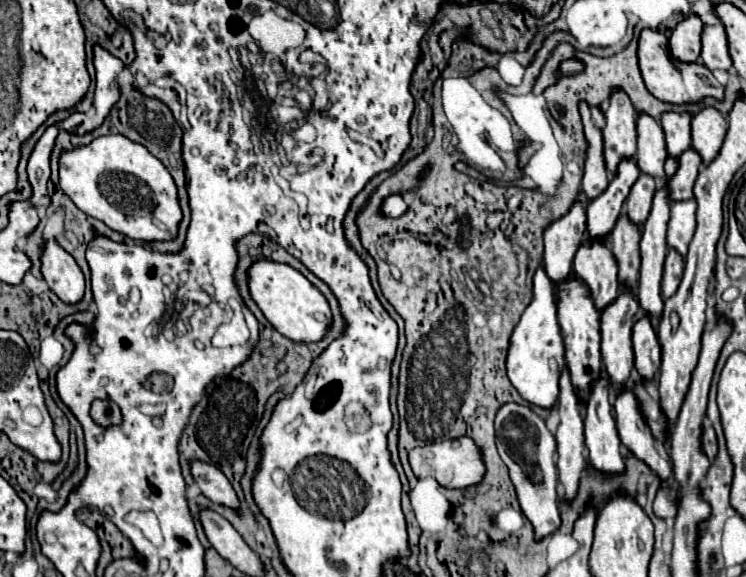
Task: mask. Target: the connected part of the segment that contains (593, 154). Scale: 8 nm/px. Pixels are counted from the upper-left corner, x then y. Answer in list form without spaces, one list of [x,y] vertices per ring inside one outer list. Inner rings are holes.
[[[584,100],[580,102],[580,114],[582,114],[582,124],[584,124],[584,138],[588,142],[586,162],[584,162],[584,178],[582,178],[582,192],[588,200],[592,200],[606,190],[606,186],[610,182],[610,174],[604,166],[602,132],[594,124],[594,120],[590,116],[590,106]]]

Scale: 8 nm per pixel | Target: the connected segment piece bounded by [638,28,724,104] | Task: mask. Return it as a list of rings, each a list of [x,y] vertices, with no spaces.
[[[642,30],[638,38],[638,62],[640,72],[644,78],[646,88],[664,102],[670,104],[684,104],[684,102],[698,102],[704,96],[722,98],[724,86],[712,76],[712,72],[698,62],[676,62],[676,58],[670,56],[668,50],[668,38],[656,30]]]

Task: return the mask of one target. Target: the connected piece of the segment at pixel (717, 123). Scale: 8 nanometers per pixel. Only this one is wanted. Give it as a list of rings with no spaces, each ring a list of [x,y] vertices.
[[[708,106],[692,118],[692,146],[698,150],[702,164],[708,164],[718,154],[728,130],[726,116]]]

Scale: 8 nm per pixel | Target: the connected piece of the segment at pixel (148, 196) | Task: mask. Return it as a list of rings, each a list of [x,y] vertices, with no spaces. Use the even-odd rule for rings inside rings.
[[[106,134],[94,138],[86,146],[76,146],[72,150],[66,150],[58,158],[58,176],[60,176],[60,188],[64,194],[88,216],[102,220],[112,230],[132,238],[132,240],[170,240],[176,236],[176,226],[182,218],[176,184],[170,176],[170,172],[164,168],[164,164],[158,158],[152,158],[144,146],[138,142],[132,142],[130,138],[124,138],[122,134]]]

